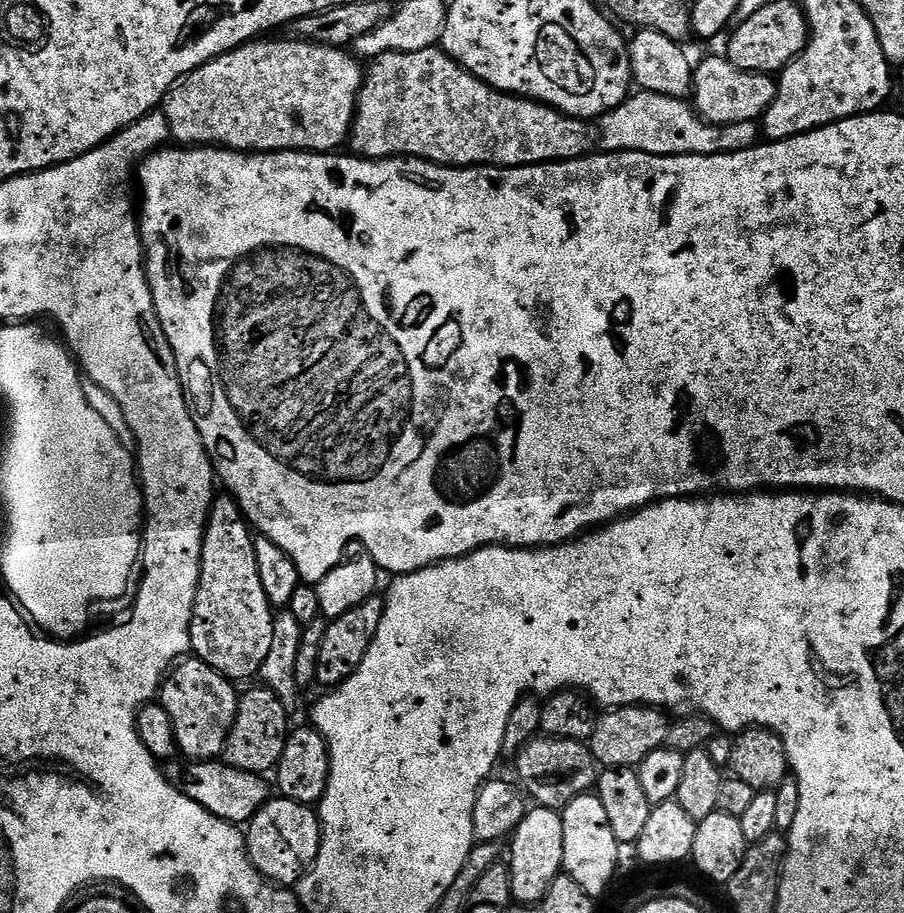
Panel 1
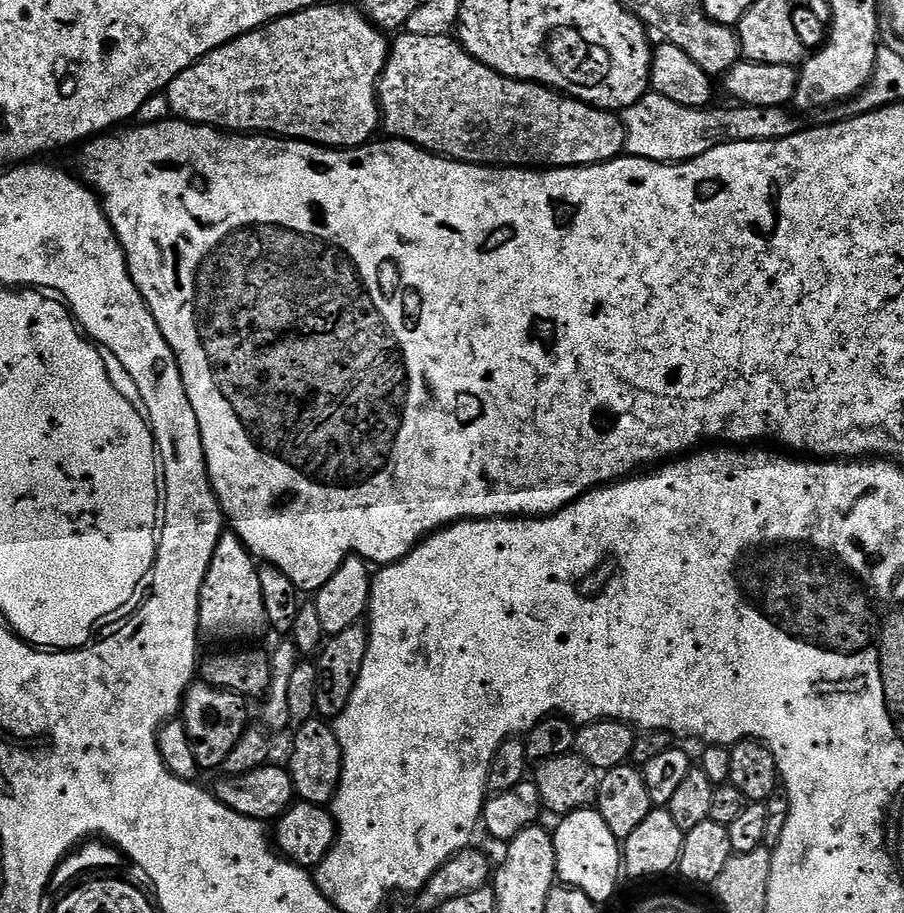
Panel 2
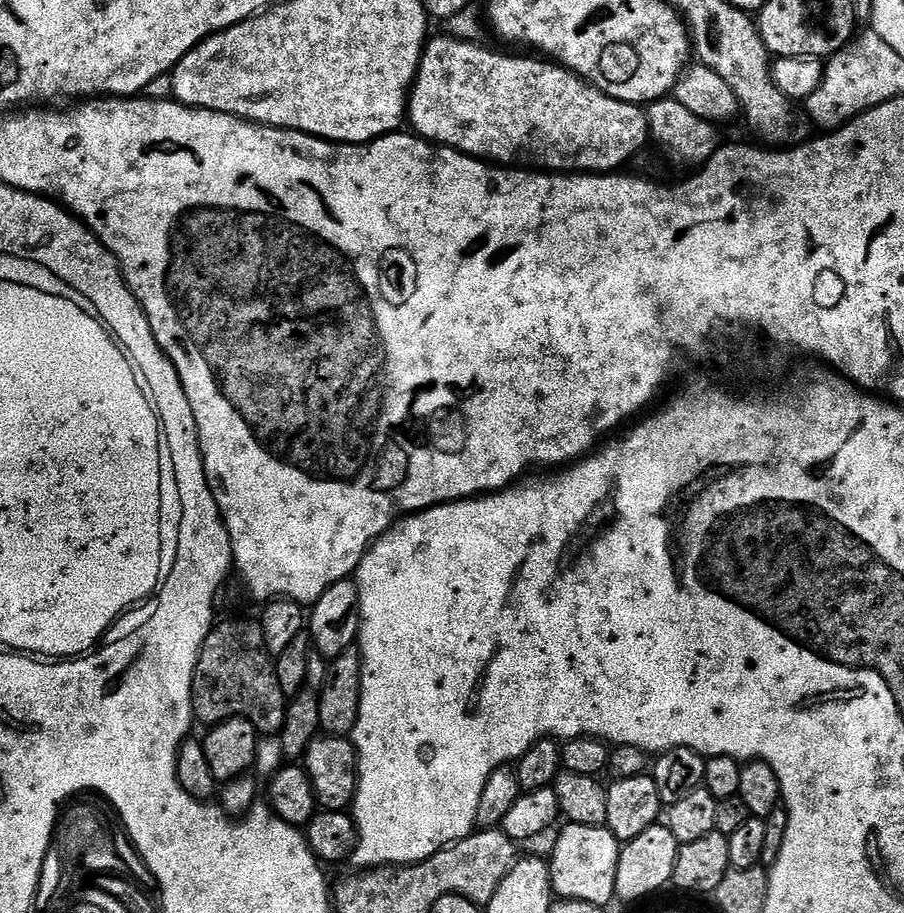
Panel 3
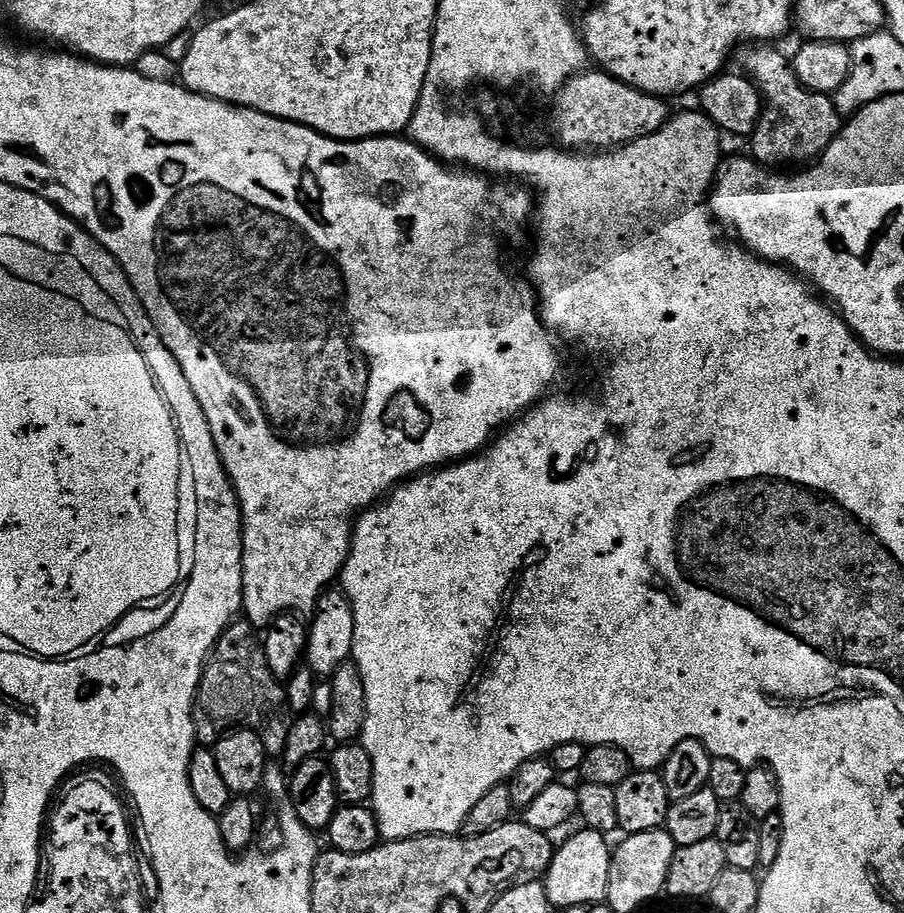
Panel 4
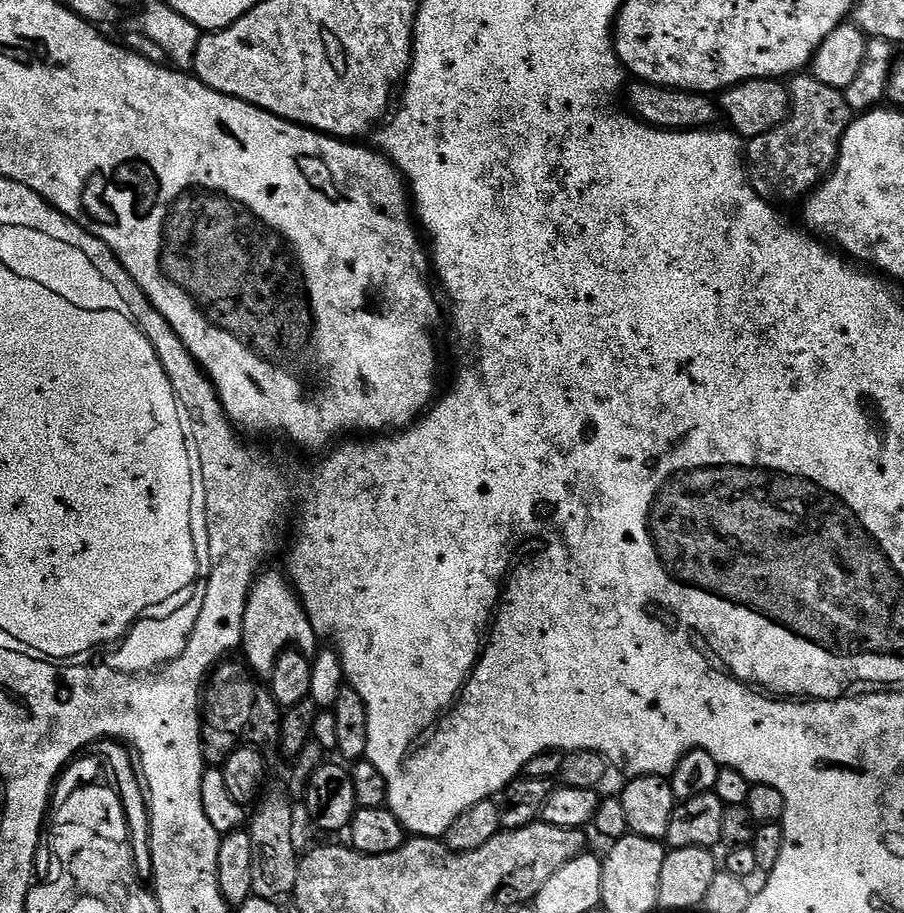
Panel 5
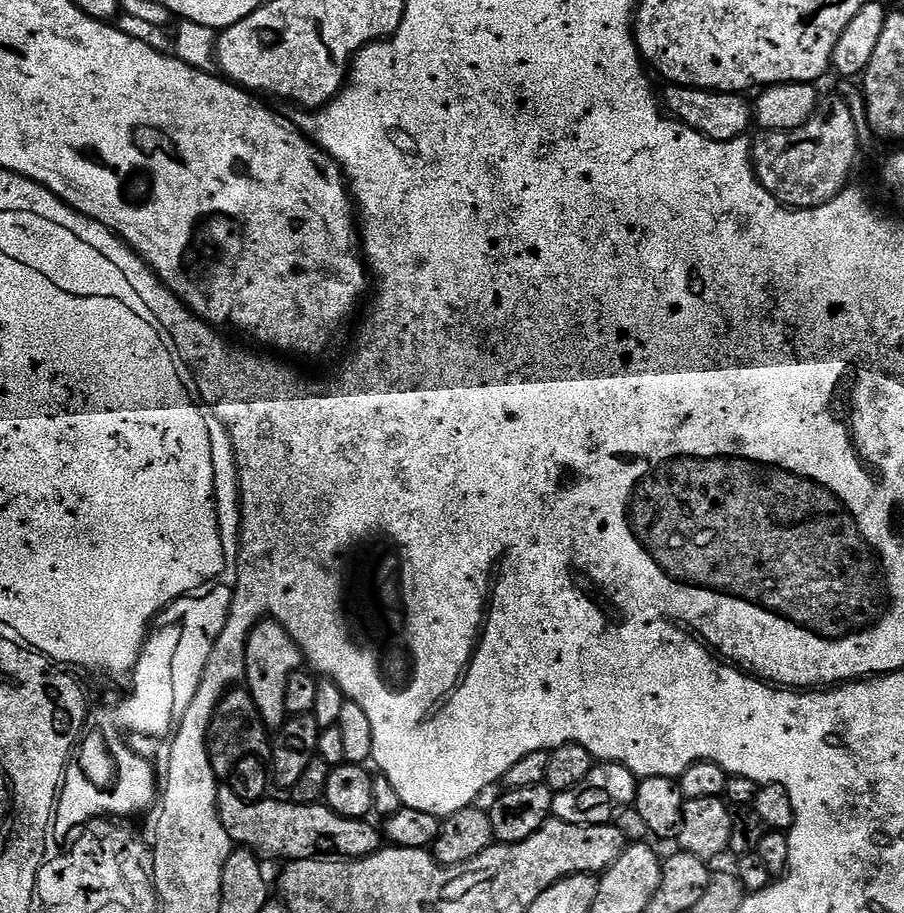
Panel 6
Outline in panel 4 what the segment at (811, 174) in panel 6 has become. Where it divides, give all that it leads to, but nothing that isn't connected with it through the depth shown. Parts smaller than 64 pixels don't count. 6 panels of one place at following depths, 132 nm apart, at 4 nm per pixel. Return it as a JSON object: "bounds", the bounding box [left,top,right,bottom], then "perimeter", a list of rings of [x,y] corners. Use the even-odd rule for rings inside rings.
{"bounds":[743,46,842,170],"perimeter":[[[752,46],[744,56],[743,75],[760,91],[760,121],[752,131],[751,159],[769,170],[780,170],[783,164],[804,166],[823,156],[824,151],[842,131],[842,118],[831,95],[804,88],[791,63],[776,46]]]}

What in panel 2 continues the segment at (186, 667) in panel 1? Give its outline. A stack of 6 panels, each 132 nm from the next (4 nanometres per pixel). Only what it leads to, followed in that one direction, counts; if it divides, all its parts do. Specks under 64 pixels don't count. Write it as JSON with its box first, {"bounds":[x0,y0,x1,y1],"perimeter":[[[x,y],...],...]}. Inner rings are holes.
{"bounds":[182,682,250,770],"perimeter":[[[203,682],[193,683],[184,696],[182,719],[190,734],[190,744],[194,746],[194,756],[198,758],[201,770],[223,769],[226,758],[238,746],[242,734],[250,727],[248,720],[249,701],[243,696],[227,692],[221,688],[211,688]]]}

